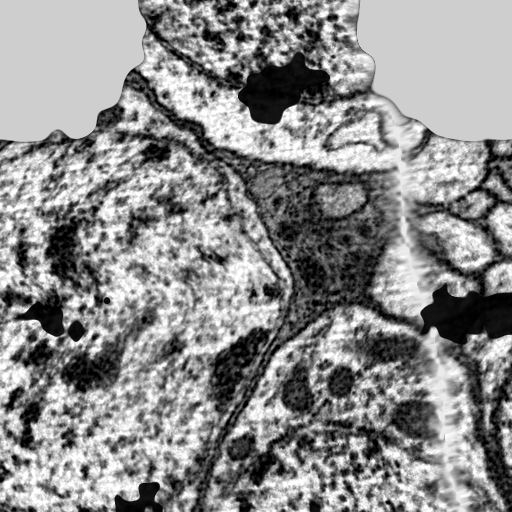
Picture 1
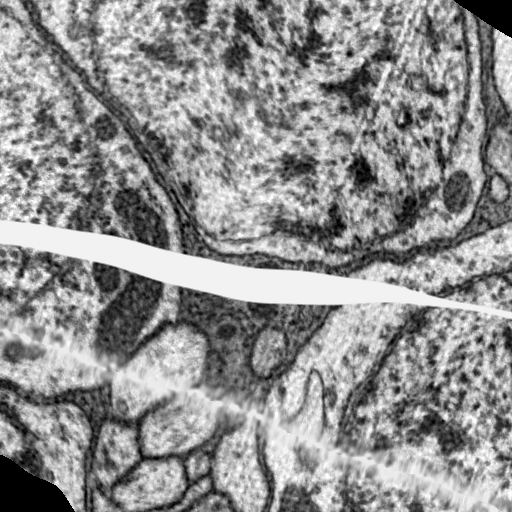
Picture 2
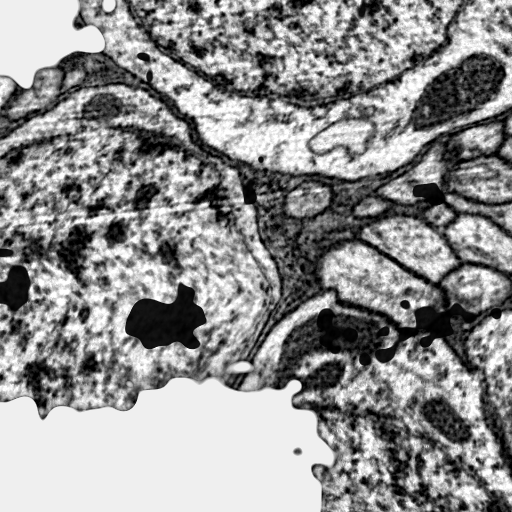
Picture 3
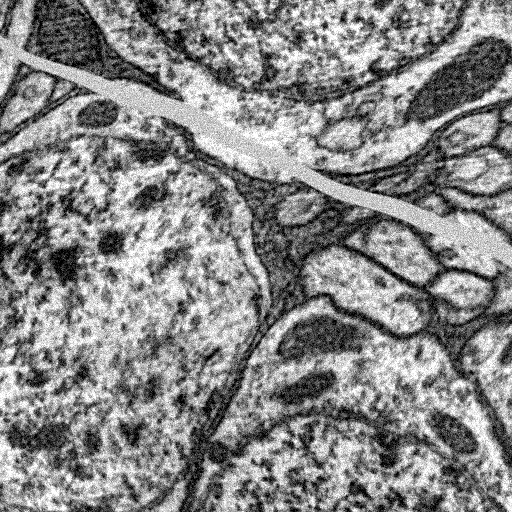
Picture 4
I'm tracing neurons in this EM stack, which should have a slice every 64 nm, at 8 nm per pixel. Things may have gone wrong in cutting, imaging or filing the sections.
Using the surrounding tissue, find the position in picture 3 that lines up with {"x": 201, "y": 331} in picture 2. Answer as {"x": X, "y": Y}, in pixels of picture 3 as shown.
{"x": 332, "y": 265}

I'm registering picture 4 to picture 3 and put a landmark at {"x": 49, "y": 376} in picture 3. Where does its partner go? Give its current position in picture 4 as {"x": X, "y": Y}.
{"x": 43, "y": 387}

